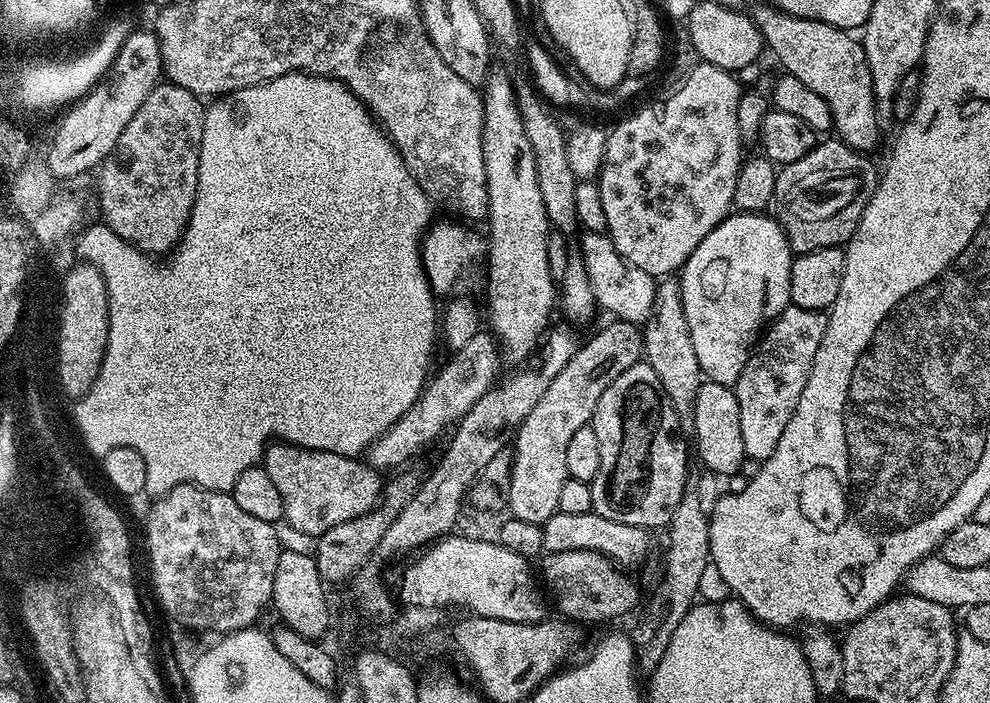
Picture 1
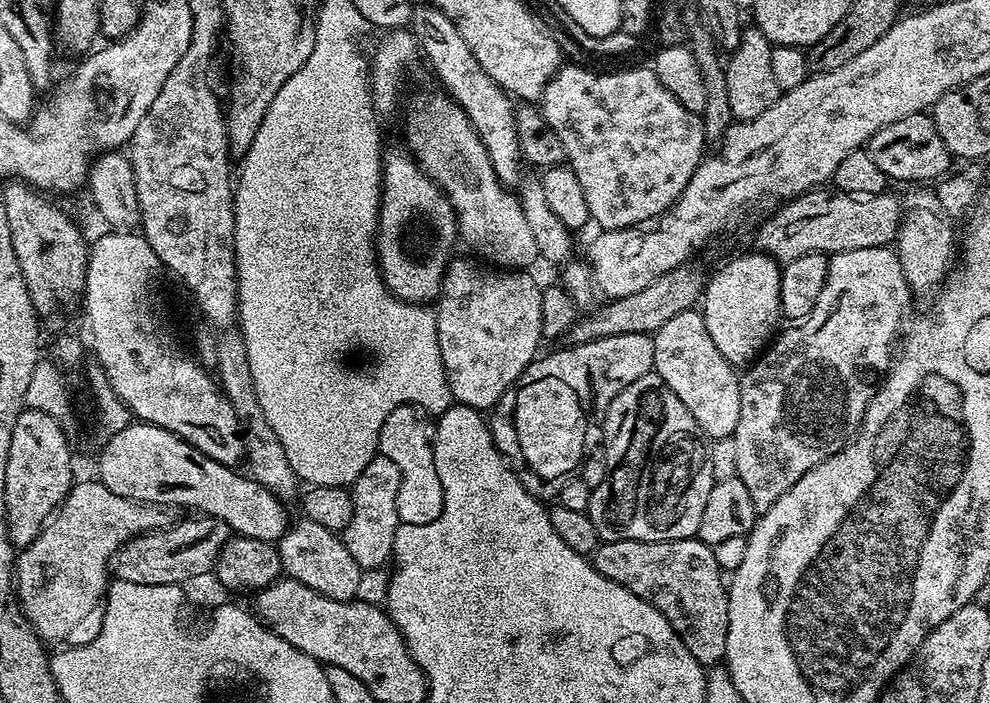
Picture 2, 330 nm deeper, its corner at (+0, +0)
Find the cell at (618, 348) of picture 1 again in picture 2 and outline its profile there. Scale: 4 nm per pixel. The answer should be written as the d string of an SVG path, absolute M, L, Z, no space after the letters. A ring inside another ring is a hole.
M647 332L614 334L610 338L563 347L528 364L524 373L505 390L490 412L492 440L496 443L496 449L504 456L522 486L526 486L530 495L537 498L555 497L562 486L566 486L566 482L579 473L588 452L601 443L604 415L610 402L614 402L617 394L626 390L630 382L638 382L638 378L654 369L654 342Z

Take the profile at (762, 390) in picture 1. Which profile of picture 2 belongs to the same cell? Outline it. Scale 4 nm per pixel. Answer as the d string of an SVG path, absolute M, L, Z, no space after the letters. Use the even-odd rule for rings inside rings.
M891 247L833 252L828 256L828 273L826 274L825 285L822 286L822 294L818 294L818 302L814 302L814 310L808 315L806 326L788 326L784 333L781 331L765 347L762 355L755 363L743 369L740 376L742 410L738 414L738 426L734 437L734 443L736 443L736 468L734 468L734 472L735 475L740 477L741 482L746 486L746 490L750 490L750 498L755 502L757 509L763 510L770 507L774 502L778 502L778 498L782 498L782 494L786 494L786 490L790 490L790 486L794 486L794 482L798 482L798 478L802 478L802 474L806 474L811 468L821 464L826 457L841 452L859 432L866 406L872 400L872 395L876 392L882 377L887 373L894 359L894 345L901 335L900 323L904 320L904 311L907 310L908 304L910 305L908 283L902 274L902 266L898 262L895 251Z

